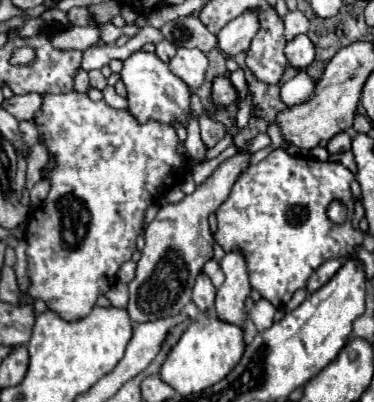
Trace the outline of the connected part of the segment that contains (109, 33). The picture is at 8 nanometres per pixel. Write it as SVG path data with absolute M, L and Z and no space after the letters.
M108 24L108 26L102 28L102 42L106 42L106 44L114 44L122 34L124 34L122 28L116 28L116 26Z

